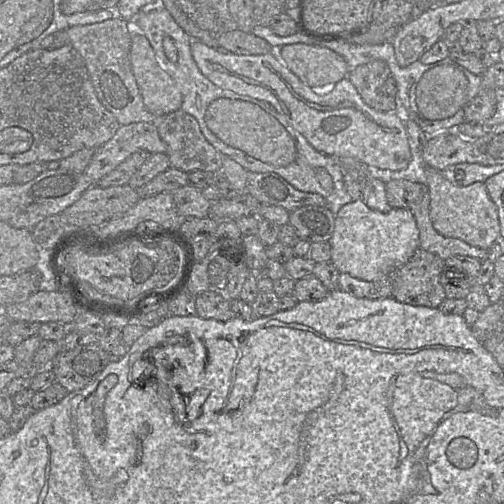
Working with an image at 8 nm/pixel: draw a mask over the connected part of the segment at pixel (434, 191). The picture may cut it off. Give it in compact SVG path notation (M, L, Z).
M424 165L421 169L423 182L430 194L430 220L441 235L460 239L471 246L487 250L500 235L498 209L491 200L485 183L475 182L466 187L456 186L451 176Z

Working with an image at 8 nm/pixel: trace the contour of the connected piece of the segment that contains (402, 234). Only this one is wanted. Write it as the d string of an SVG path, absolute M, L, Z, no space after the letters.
M362 200L342 206L335 215L330 261L340 273L372 282L388 278L390 273L405 264L419 248L419 230L413 214L405 208L387 212L372 210Z

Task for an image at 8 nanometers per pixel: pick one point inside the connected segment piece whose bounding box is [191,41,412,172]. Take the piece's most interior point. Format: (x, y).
(335, 121)

